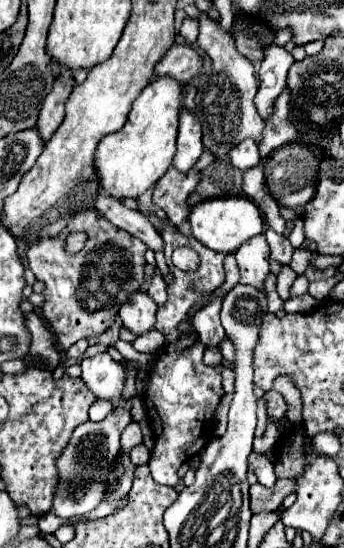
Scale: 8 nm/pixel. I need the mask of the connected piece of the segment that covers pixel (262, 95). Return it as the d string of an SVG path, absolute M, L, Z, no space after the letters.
M266 47L266 57L260 67L260 89L254 101L262 119L266 119L272 113L272 103L282 93L292 63L294 59L284 47Z

